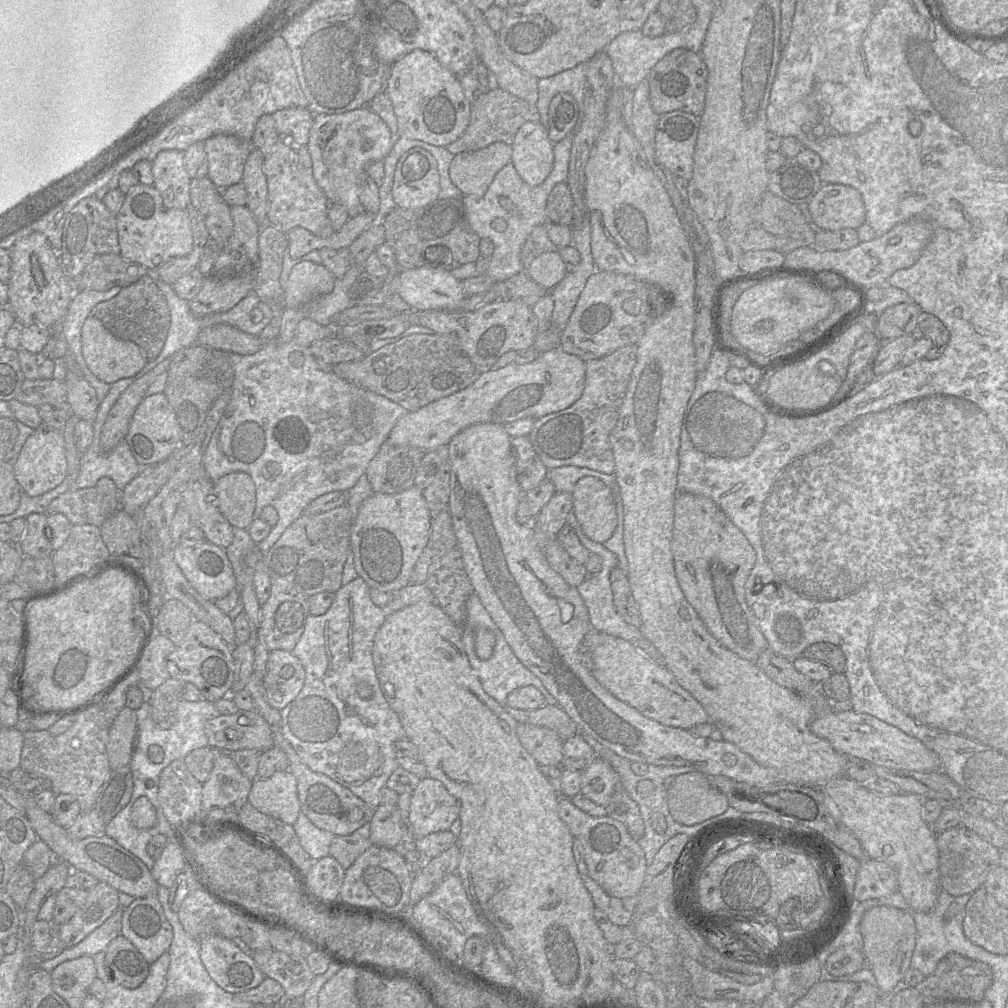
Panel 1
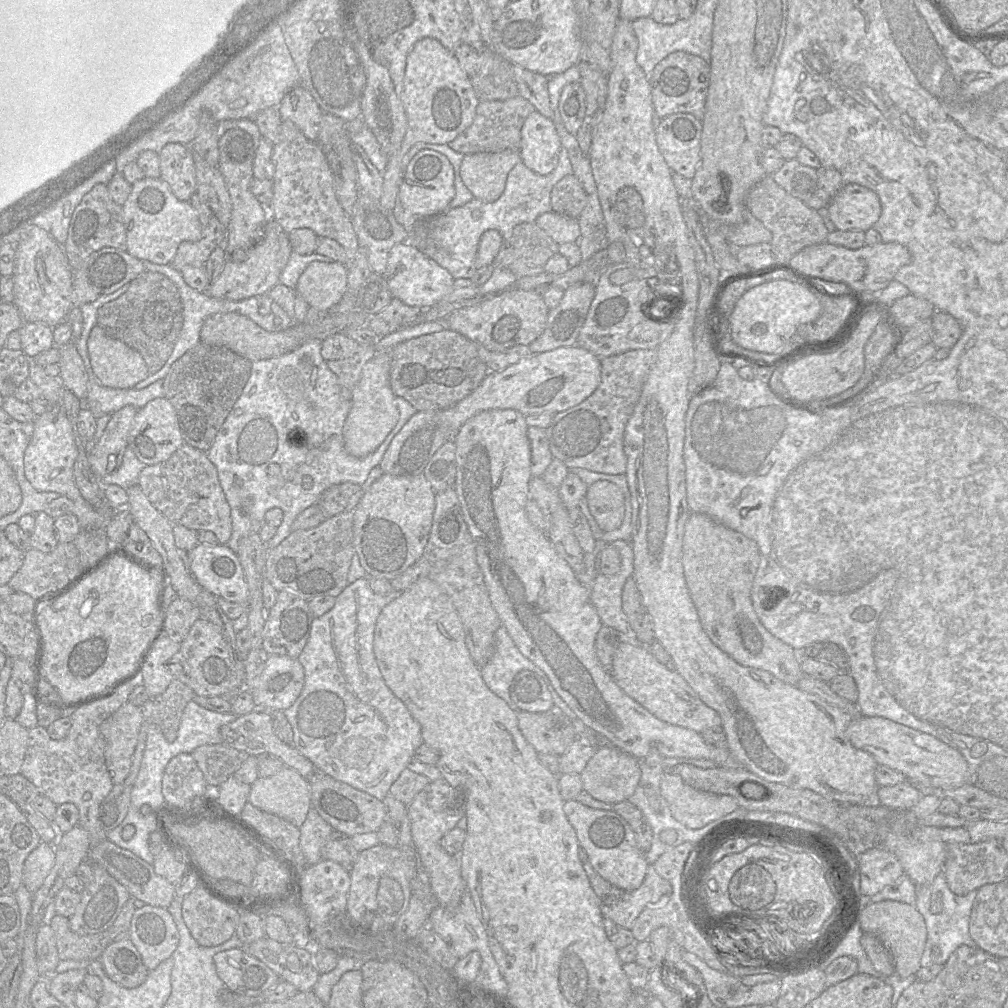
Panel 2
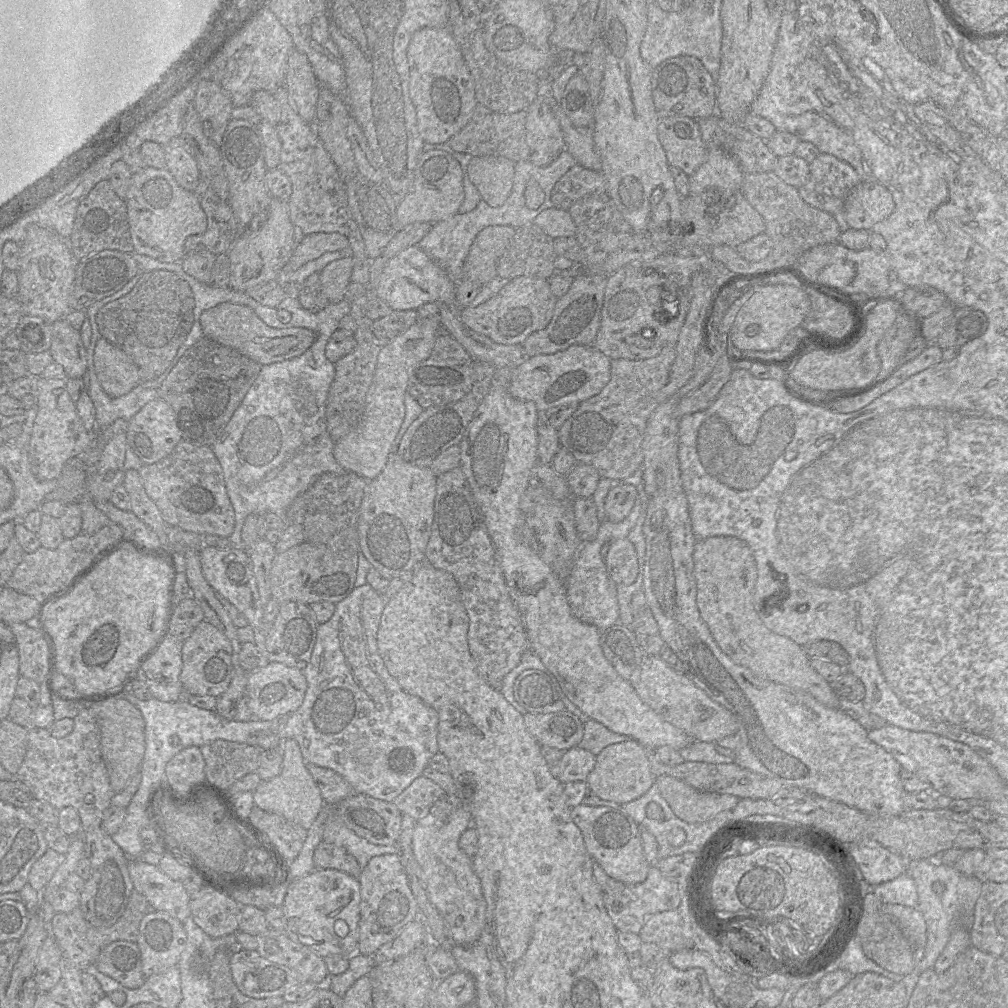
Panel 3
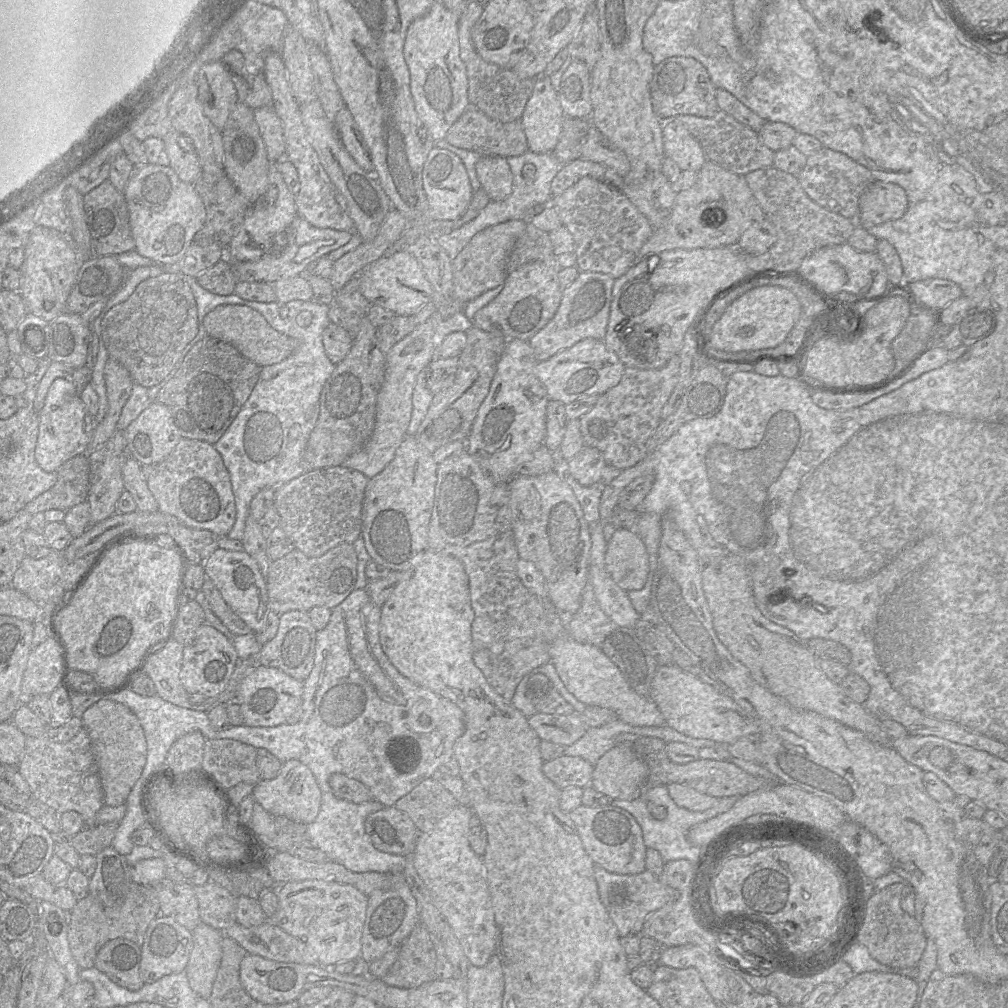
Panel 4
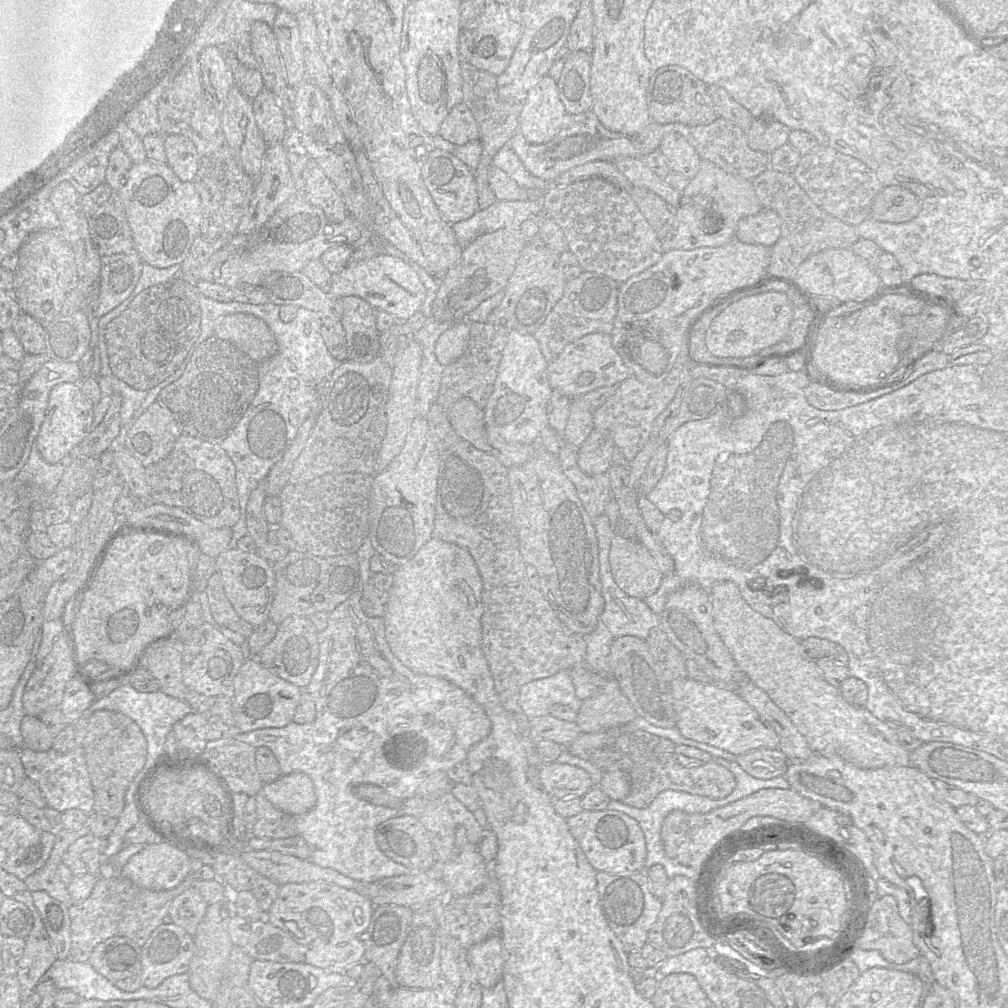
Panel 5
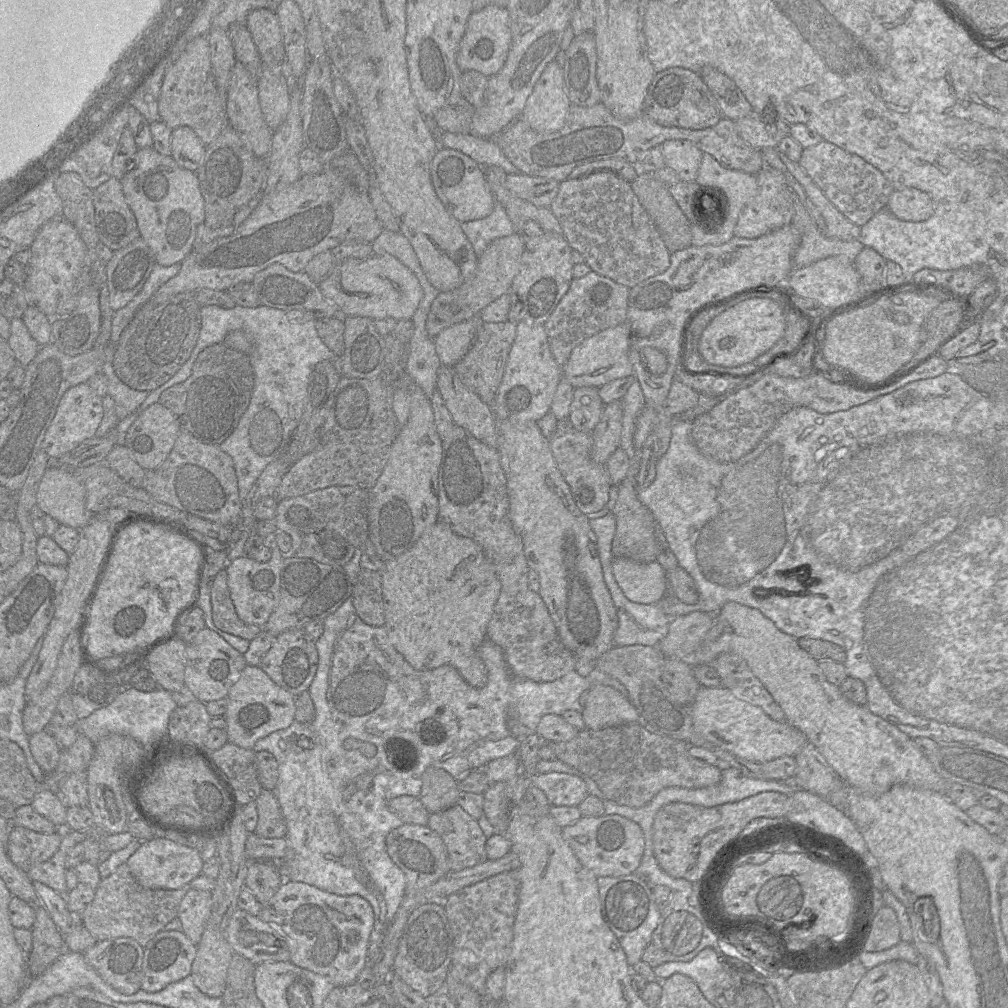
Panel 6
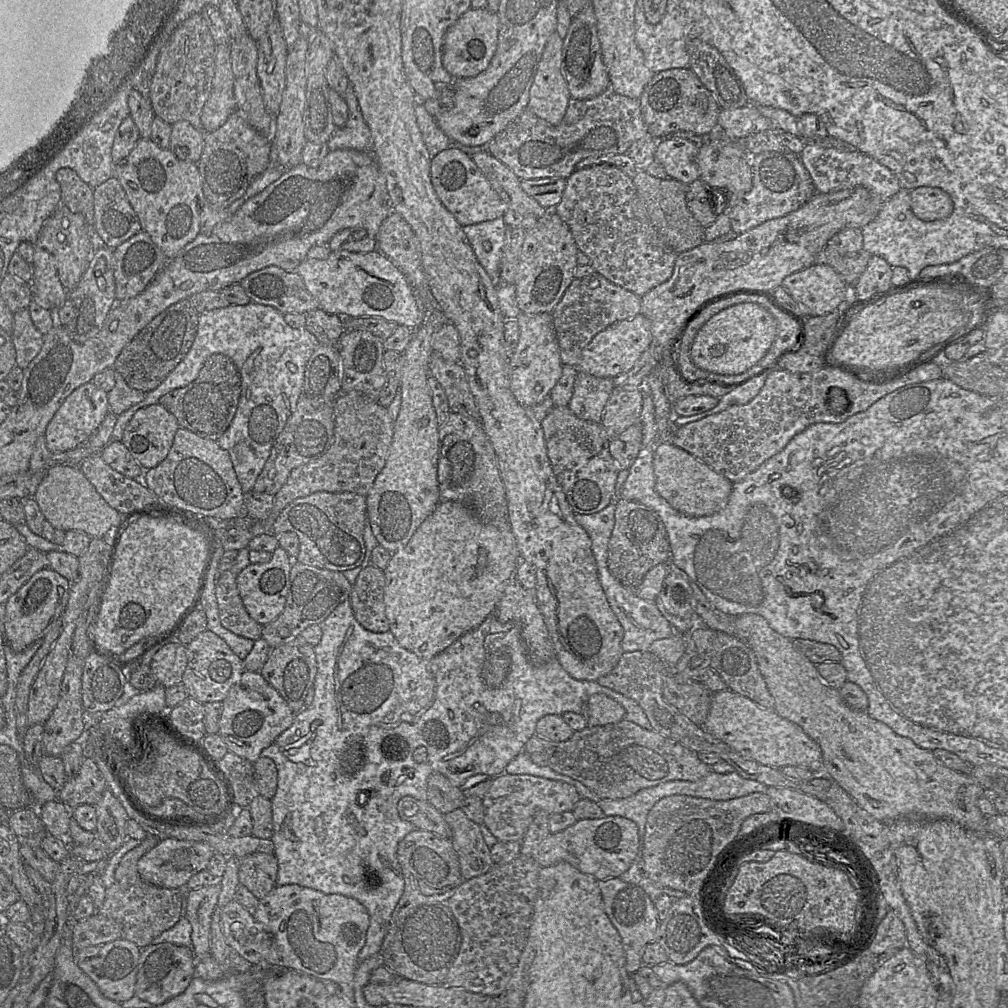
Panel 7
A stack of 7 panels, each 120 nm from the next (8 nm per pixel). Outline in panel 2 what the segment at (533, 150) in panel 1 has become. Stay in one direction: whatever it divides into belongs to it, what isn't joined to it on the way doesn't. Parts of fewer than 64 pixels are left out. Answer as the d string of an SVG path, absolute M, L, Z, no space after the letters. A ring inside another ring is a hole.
M537 110L530 113L521 131L521 162L536 174L548 175L558 165L561 148L554 122Z

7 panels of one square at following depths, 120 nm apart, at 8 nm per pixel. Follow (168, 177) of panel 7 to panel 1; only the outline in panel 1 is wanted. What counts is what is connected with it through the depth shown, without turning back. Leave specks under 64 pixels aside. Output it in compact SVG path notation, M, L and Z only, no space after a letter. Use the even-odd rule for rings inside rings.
M138 183L126 194L117 218L119 254L155 272L165 263L193 250L193 232L188 209L167 208L154 185Z

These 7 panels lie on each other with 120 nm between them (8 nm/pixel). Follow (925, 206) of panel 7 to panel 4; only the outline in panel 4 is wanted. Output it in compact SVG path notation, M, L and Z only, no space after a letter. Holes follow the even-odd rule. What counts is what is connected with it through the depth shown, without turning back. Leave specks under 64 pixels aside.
M874 181L859 199L858 224L879 225L901 218L908 207L905 190L892 182Z

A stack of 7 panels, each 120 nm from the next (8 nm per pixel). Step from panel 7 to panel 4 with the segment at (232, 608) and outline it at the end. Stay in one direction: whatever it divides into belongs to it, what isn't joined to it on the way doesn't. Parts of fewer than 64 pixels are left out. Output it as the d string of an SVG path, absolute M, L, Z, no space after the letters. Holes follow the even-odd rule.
M210 578L205 579L201 591L214 614L231 633L246 635L252 632L251 628L225 602L220 591Z

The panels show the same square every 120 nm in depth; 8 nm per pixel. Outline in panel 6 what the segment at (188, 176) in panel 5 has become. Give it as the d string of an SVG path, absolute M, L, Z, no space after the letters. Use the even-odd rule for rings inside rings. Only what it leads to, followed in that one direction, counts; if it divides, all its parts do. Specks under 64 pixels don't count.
M188 126L172 130L171 156L180 167L196 172L202 163L205 151L206 145Z

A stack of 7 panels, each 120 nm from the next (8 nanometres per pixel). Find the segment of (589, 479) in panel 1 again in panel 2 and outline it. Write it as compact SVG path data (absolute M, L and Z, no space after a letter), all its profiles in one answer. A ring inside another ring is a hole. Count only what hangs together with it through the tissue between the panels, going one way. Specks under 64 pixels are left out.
M601 480L589 485L585 499L589 511L603 532L618 529L625 514L624 496L620 488Z

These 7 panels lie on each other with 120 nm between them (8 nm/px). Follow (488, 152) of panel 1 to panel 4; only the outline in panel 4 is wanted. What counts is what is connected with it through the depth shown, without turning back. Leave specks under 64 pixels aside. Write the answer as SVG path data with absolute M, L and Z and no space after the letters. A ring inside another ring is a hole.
M481 157L476 163L476 172L482 188L491 201L502 201L513 192L513 174L506 158Z

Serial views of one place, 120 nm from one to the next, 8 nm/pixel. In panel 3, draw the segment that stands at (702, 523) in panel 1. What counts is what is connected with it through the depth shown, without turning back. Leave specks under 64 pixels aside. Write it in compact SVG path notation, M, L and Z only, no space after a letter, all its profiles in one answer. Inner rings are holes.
M714 536L697 540L693 552L696 603L701 618L707 624L719 648L736 664L749 668L760 677L808 693L822 705L839 709L839 697L828 683L811 666L804 648L786 636L770 631L760 619L753 605L753 591L757 568L749 546L732 536Z

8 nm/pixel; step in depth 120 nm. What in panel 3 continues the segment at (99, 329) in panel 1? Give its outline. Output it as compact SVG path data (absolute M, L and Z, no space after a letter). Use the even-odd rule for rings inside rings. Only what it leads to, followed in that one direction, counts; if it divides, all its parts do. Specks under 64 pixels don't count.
M104 337L96 344L94 364L101 386L112 397L123 396L142 382L136 364Z

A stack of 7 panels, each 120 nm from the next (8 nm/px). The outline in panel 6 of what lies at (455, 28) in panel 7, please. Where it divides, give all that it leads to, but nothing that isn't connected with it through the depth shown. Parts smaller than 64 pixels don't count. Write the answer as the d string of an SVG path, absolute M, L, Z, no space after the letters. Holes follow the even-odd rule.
M490 3L479 11L473 11L469 16L456 55L456 63L462 72L474 70L491 77L504 66L511 41L510 17L507 9Z

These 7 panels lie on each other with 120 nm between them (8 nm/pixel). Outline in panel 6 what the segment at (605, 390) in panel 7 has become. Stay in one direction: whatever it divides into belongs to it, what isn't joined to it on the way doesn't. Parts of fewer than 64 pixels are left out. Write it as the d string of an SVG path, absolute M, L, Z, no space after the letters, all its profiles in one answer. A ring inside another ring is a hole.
M579 387L574 390L568 419L575 429L592 433L599 423L606 405L598 390L596 387Z

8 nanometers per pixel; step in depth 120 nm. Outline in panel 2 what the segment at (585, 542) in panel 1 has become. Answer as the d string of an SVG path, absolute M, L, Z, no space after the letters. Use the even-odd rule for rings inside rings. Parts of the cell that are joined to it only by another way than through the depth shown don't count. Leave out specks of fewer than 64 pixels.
M617 540L609 543L609 546L606 548L608 547L613 547L619 553L621 558L620 570L613 575L597 574L589 588L590 601L596 608L597 614L603 625L611 627L624 635L632 635L632 629L622 609L622 590L626 580L633 574L633 548L629 542L624 540Z

